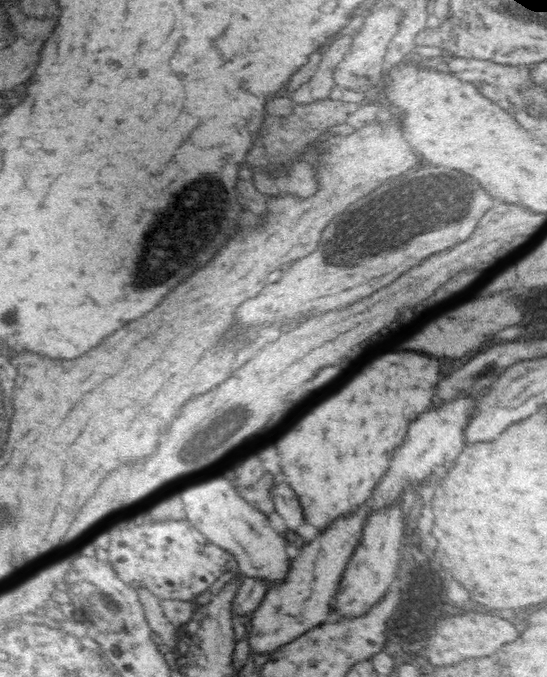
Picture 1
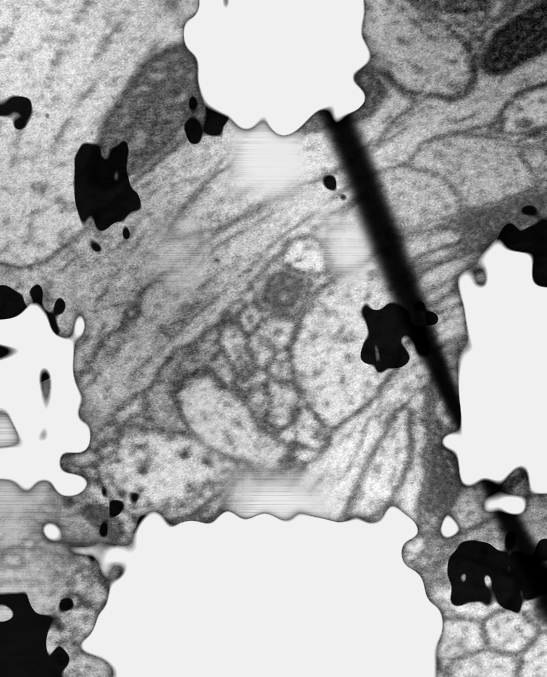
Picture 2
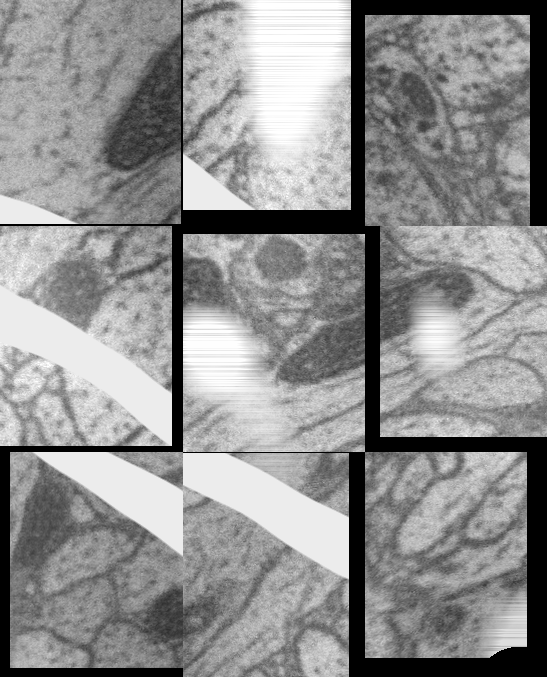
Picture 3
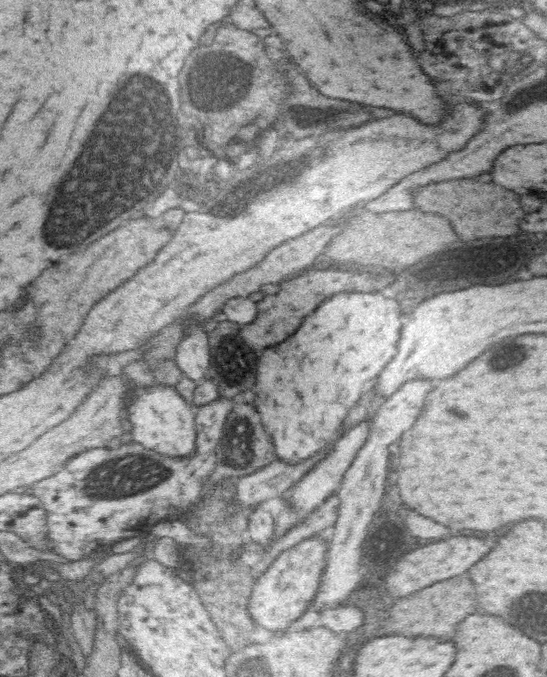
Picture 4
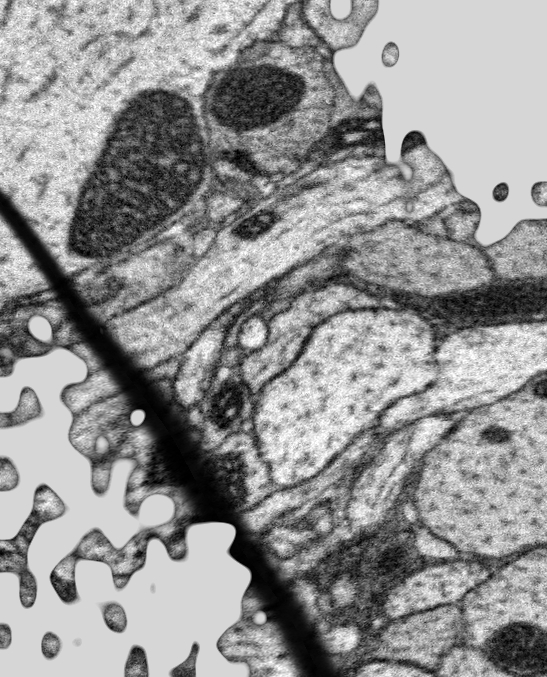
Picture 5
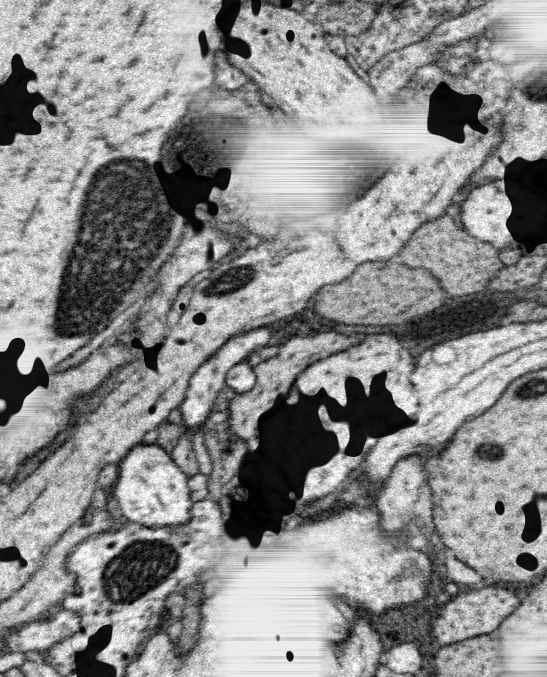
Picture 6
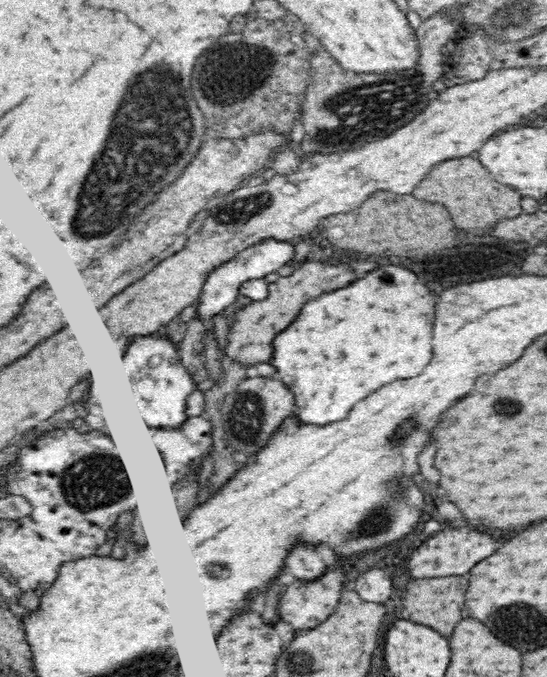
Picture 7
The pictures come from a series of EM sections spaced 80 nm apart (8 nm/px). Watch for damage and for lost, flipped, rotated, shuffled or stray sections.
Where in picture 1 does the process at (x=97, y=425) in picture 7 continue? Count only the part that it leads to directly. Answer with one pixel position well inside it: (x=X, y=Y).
(x=211, y=504)

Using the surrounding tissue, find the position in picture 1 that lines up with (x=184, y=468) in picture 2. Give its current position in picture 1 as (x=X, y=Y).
(x=181, y=550)

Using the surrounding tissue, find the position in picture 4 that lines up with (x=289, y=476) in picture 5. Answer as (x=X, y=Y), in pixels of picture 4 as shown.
(x=294, y=444)

